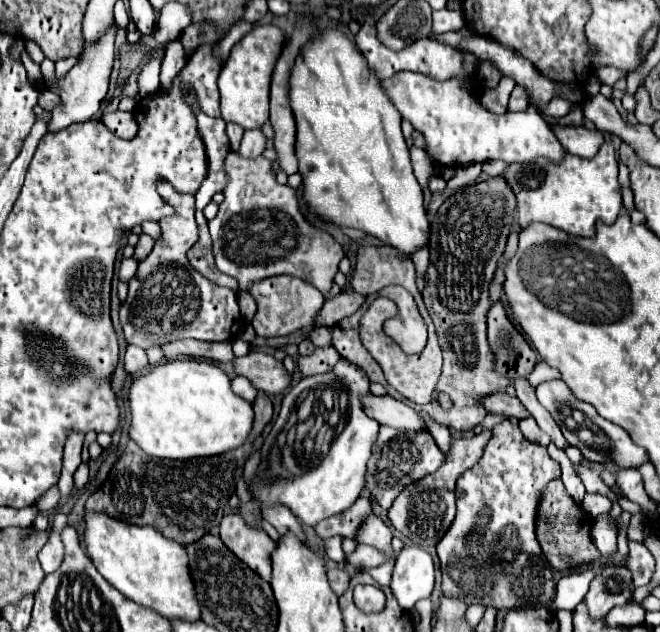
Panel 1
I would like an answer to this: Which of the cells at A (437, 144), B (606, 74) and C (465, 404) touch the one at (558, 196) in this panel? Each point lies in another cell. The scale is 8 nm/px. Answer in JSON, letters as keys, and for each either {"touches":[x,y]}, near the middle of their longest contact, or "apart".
{"A":{"touches":[538,160]},"B":"apart","C":{"touches":[513,193]}}

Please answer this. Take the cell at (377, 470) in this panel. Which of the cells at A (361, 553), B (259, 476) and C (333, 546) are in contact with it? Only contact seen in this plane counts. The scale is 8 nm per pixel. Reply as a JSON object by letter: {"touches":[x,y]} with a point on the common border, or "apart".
{"A":"apart","B":{"touches":[369,458]},"C":"apart"}

